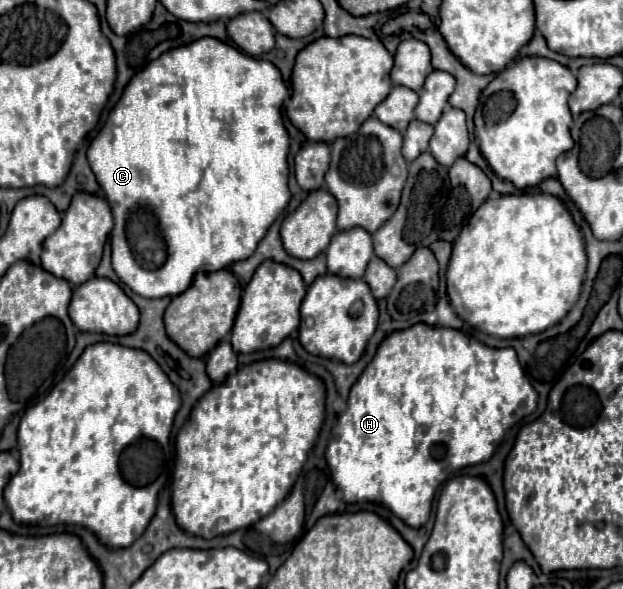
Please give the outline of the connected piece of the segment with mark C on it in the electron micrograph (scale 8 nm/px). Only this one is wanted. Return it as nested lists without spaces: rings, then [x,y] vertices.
[[[201,38],[187,46],[179,46],[161,54],[157,60],[149,62],[145,70],[135,74],[131,82],[125,86],[121,100],[117,102],[113,114],[109,116],[103,130],[91,142],[87,150],[89,166],[105,192],[105,198],[113,210],[115,226],[111,232],[111,248],[113,248],[113,270],[115,274],[139,296],[143,298],[163,298],[163,296],[177,296],[187,290],[199,272],[215,272],[221,268],[231,266],[231,262],[239,262],[249,258],[255,252],[255,246],[267,234],[269,226],[277,220],[277,216],[289,204],[289,134],[283,126],[281,118],[281,104],[287,96],[285,82],[281,72],[267,60],[253,58],[243,54],[241,50],[217,40],[217,38]]]

